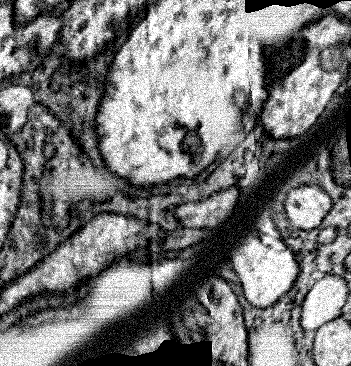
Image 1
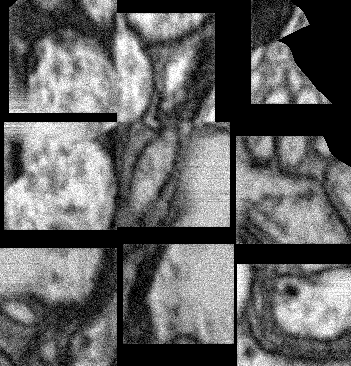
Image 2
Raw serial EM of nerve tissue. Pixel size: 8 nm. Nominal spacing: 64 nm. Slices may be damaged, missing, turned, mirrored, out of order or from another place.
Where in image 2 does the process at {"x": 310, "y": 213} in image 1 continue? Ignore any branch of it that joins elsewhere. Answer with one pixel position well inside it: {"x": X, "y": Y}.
{"x": 261, "y": 140}

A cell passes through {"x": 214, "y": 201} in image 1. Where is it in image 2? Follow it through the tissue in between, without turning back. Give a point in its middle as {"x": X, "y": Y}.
{"x": 155, "y": 166}

